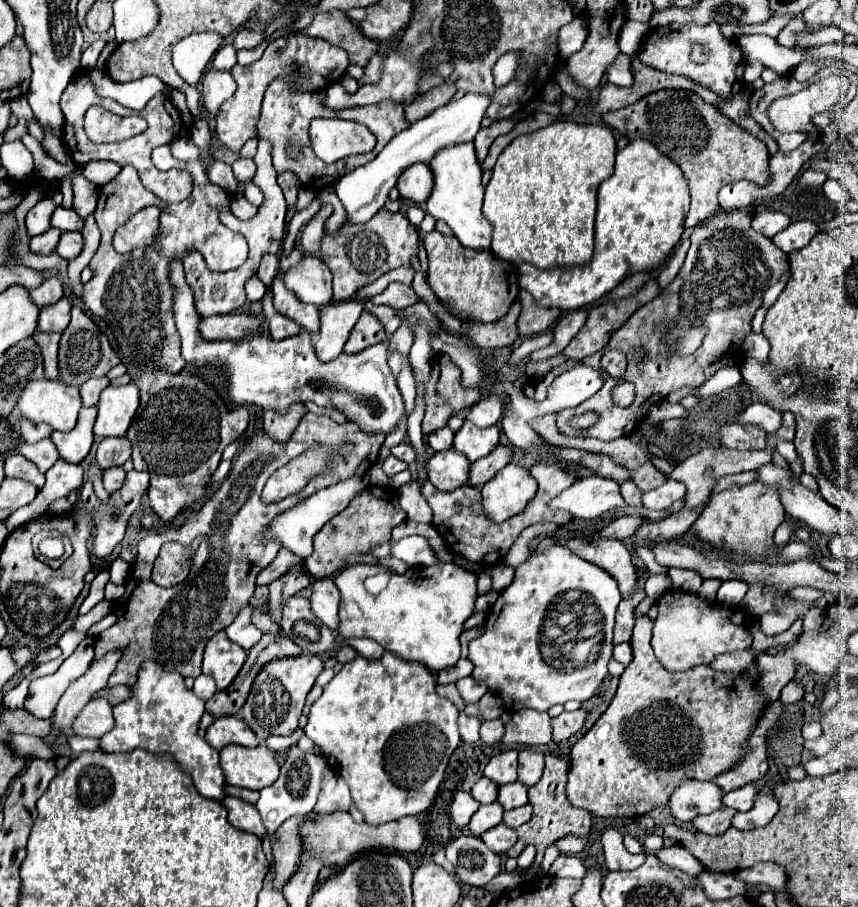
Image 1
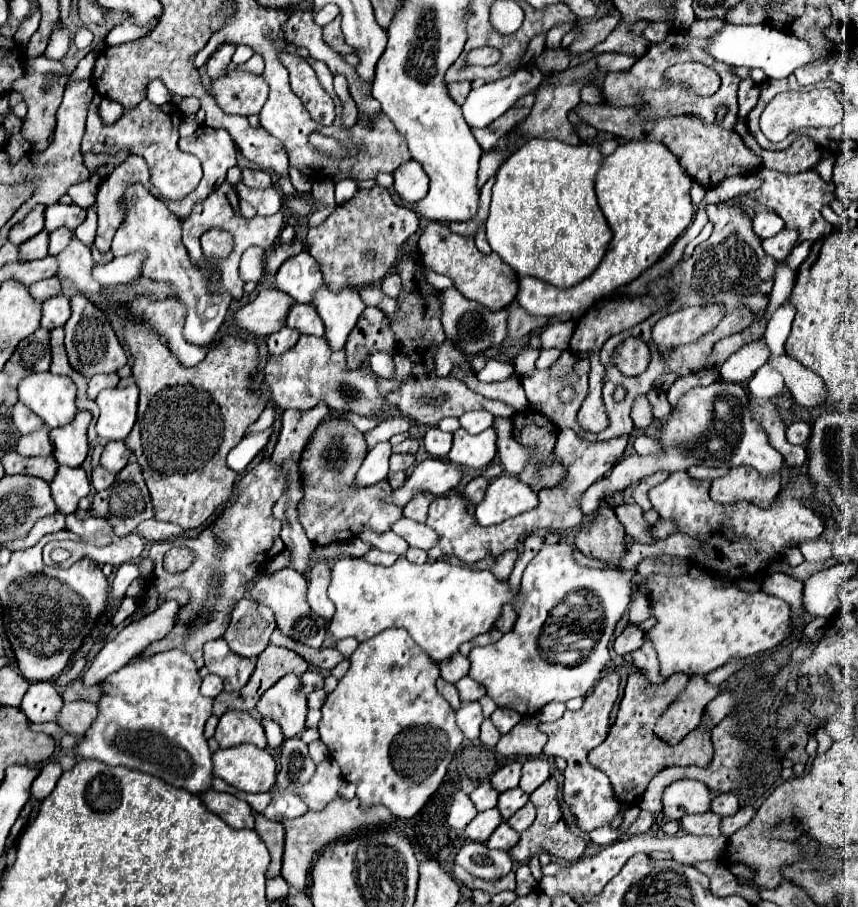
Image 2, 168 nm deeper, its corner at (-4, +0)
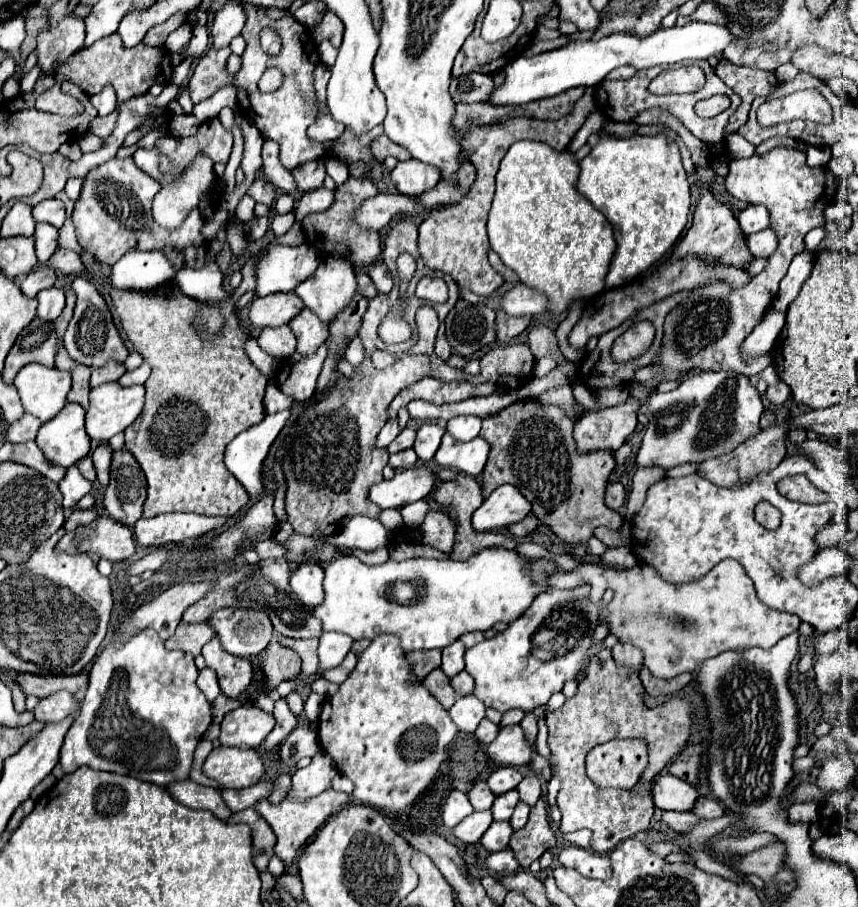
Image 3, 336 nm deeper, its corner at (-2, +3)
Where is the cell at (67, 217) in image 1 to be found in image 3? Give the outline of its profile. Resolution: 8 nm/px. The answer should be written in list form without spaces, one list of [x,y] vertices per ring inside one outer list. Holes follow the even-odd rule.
[[[58,198],[46,200],[38,206],[34,206],[34,220],[36,222],[48,222],[56,228],[62,228],[62,224],[66,222],[66,210],[64,210],[64,202]]]

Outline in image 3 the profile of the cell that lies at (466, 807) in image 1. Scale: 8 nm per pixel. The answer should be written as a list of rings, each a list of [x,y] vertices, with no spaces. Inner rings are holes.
[[[452,790],[448,800],[446,800],[444,812],[442,812],[442,820],[448,828],[456,828],[456,824],[460,824],[472,812],[474,812],[474,808],[472,808],[468,796],[460,790]]]

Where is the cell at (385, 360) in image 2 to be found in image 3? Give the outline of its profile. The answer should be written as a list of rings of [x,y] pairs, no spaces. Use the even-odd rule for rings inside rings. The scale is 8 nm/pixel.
[[[354,338],[350,342],[350,348],[346,350],[346,360],[356,368],[364,362],[364,346],[362,346],[362,340],[360,338]]]

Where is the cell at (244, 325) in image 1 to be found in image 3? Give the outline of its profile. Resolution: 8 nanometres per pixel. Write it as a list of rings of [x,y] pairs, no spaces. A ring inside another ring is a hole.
[[[268,294],[258,296],[250,304],[250,324],[254,328],[266,328],[266,326],[282,326],[288,324],[300,310],[304,308],[298,294]]]

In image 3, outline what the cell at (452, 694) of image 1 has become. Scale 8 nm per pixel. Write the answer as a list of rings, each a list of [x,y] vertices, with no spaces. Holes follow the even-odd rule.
[[[436,668],[434,672],[430,672],[430,674],[424,678],[424,684],[426,684],[428,690],[442,702],[442,706],[444,706],[446,710],[456,702],[456,692],[454,692],[454,688],[450,686],[448,676],[446,676],[440,668]]]

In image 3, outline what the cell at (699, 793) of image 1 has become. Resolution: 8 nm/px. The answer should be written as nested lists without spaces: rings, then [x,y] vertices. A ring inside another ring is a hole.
[[[660,774],[652,788],[654,806],[660,810],[676,810],[688,812],[694,808],[698,800],[698,792],[686,780],[680,780],[672,774]]]

